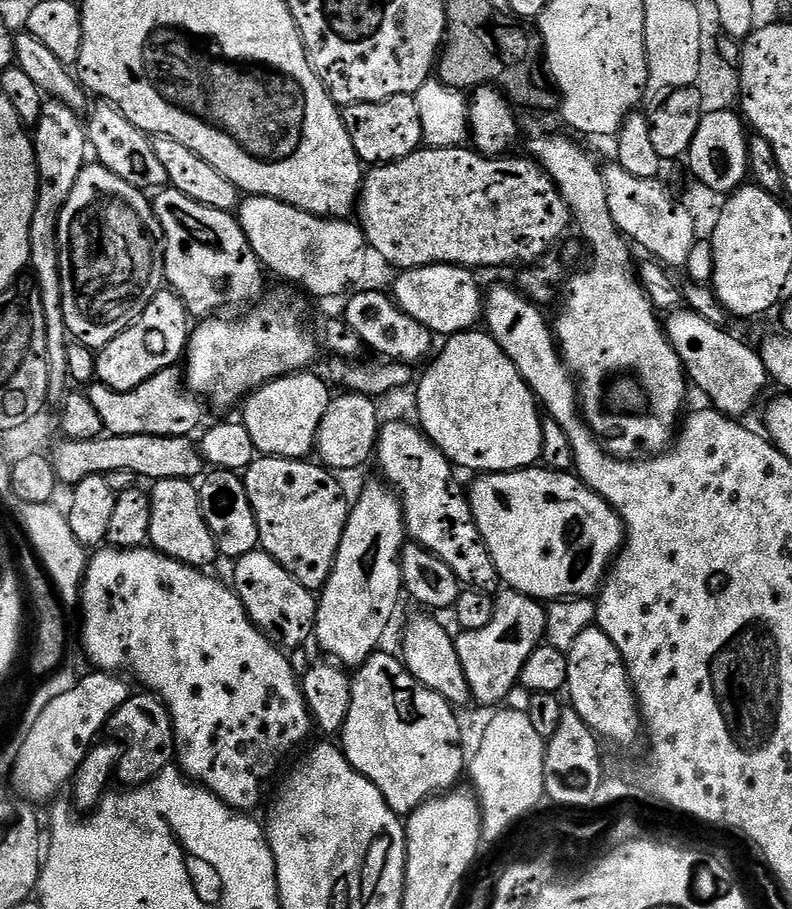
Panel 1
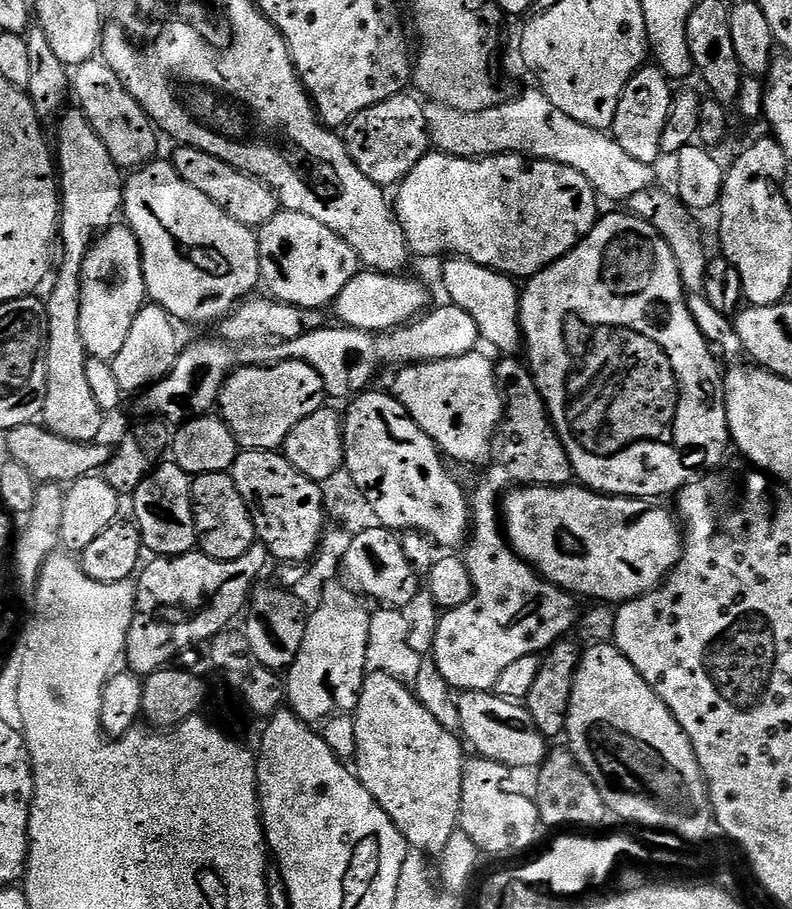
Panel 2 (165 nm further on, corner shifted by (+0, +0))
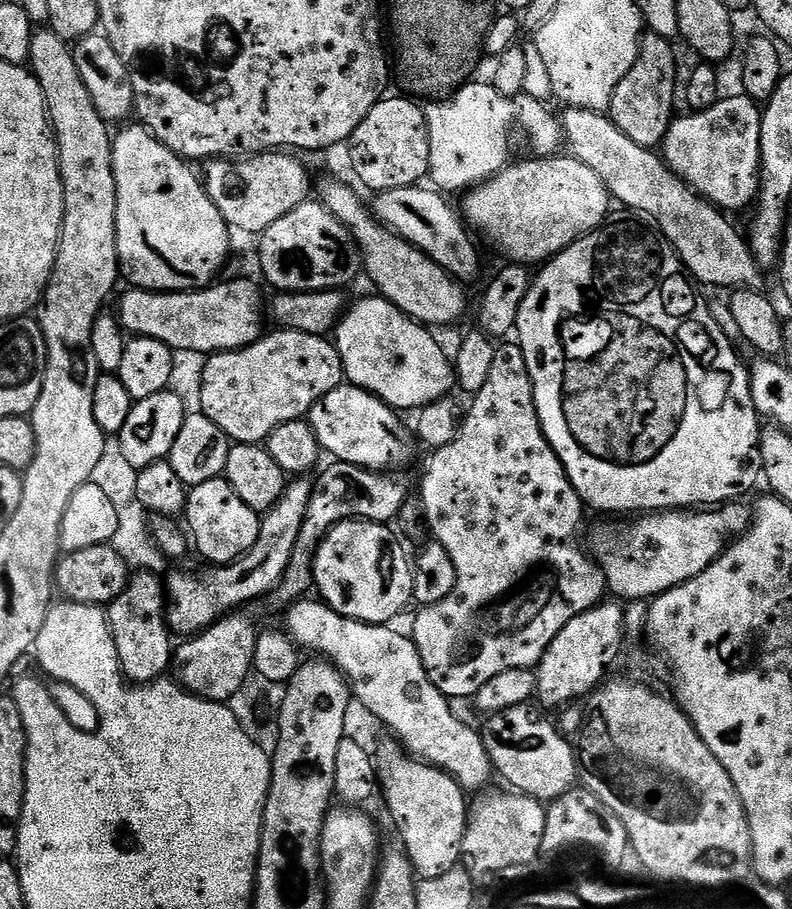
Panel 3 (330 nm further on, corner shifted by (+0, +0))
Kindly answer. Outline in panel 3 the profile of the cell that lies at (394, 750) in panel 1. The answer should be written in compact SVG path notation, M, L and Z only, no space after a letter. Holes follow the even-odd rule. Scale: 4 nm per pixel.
M395 739L375 749L378 784L384 804L396 823L399 843L420 880L438 878L461 863L460 843L467 826L469 801L460 783L433 764L413 758Z

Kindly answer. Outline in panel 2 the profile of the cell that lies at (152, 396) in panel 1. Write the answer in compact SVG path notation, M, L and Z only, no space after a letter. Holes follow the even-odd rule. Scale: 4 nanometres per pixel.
M444 302L441 308L433 307L403 328L393 328L391 332L367 332L343 326L315 328L298 338L254 344L230 344L226 340L196 340L192 345L181 347L180 356L171 370L157 384L143 393L144 408L152 418L164 422L183 422L196 416L209 415L217 407L220 391L228 375L241 366L268 368L284 360L301 360L318 370L322 386L329 397L347 401L355 398L369 387L368 384L380 368L387 364L407 366L429 364L435 360L462 358L477 351L481 343L480 331L457 304Z

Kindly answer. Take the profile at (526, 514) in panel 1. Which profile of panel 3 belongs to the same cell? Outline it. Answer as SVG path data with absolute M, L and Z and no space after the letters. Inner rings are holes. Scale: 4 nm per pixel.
M727 501L713 510L649 513L633 519L636 520L634 522L602 524L593 530L590 538L588 537L588 548L593 559L606 574L609 591L618 595L615 597L625 601L650 600L706 570L726 549L733 537L743 535L751 527L753 511L744 502Z

